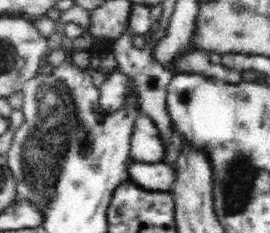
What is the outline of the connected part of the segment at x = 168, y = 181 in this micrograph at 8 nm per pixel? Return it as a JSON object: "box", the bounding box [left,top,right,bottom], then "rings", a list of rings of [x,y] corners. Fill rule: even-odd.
{"box":[127,162,177,191],"rings":[[[135,162],[127,168],[130,179],[148,191],[171,191],[177,179],[175,163]]]}

